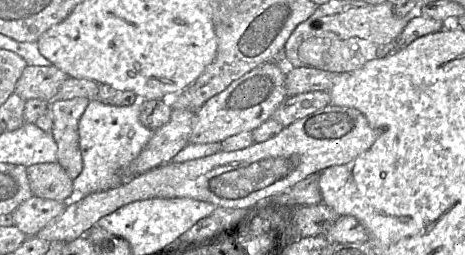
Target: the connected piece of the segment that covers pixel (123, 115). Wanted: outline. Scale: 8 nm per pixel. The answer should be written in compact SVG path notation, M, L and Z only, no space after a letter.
M97 99L90 100L78 125L83 169L73 180L76 196L107 191L131 181L133 177L129 177L129 164L153 135L153 131L140 122L140 111L141 101L130 106L112 106Z

